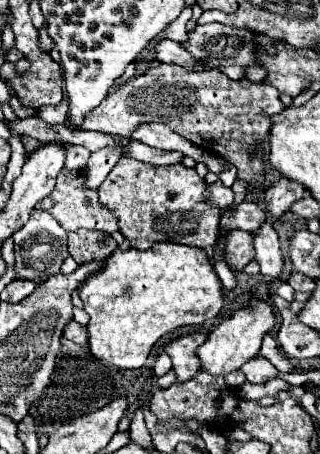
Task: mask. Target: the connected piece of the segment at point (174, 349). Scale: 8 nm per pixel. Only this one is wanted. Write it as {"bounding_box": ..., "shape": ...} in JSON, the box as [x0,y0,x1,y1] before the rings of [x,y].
{"bounding_box":[165,333,207,383],"shape":[[[191,333],[191,335],[185,335],[181,339],[171,341],[165,347],[167,355],[173,361],[173,371],[175,371],[175,377],[179,383],[185,383],[185,381],[193,379],[193,375],[199,373],[201,367],[193,365],[193,357],[195,357],[197,347],[203,345],[205,339],[207,339],[207,335],[203,335],[203,333]]]}

